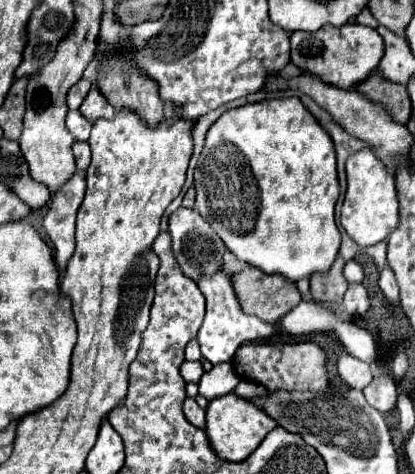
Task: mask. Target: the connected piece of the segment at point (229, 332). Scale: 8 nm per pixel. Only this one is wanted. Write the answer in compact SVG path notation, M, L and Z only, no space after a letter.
M222 268L216 274L212 274L210 278L200 278L196 282L200 292L206 296L206 318L200 326L198 342L202 348L202 356L206 360L210 360L212 364L230 362L234 358L234 352L246 342L272 338L282 332L282 330L278 330L278 326L274 326L270 322L262 322L258 316L248 316L242 310L242 306L238 306L238 298L234 298L234 288L232 288L230 278L232 276Z

